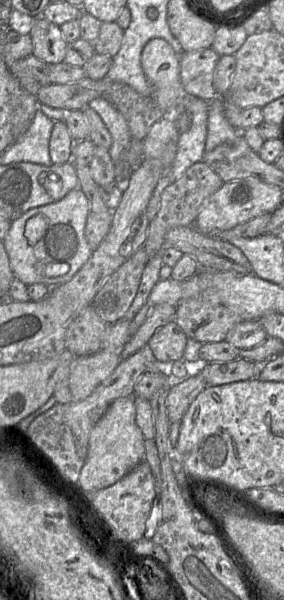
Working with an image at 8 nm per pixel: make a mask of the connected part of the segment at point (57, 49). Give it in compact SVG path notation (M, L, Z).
M43 16L36 17L30 36L34 56L47 64L64 62L68 43L63 37L60 26Z

